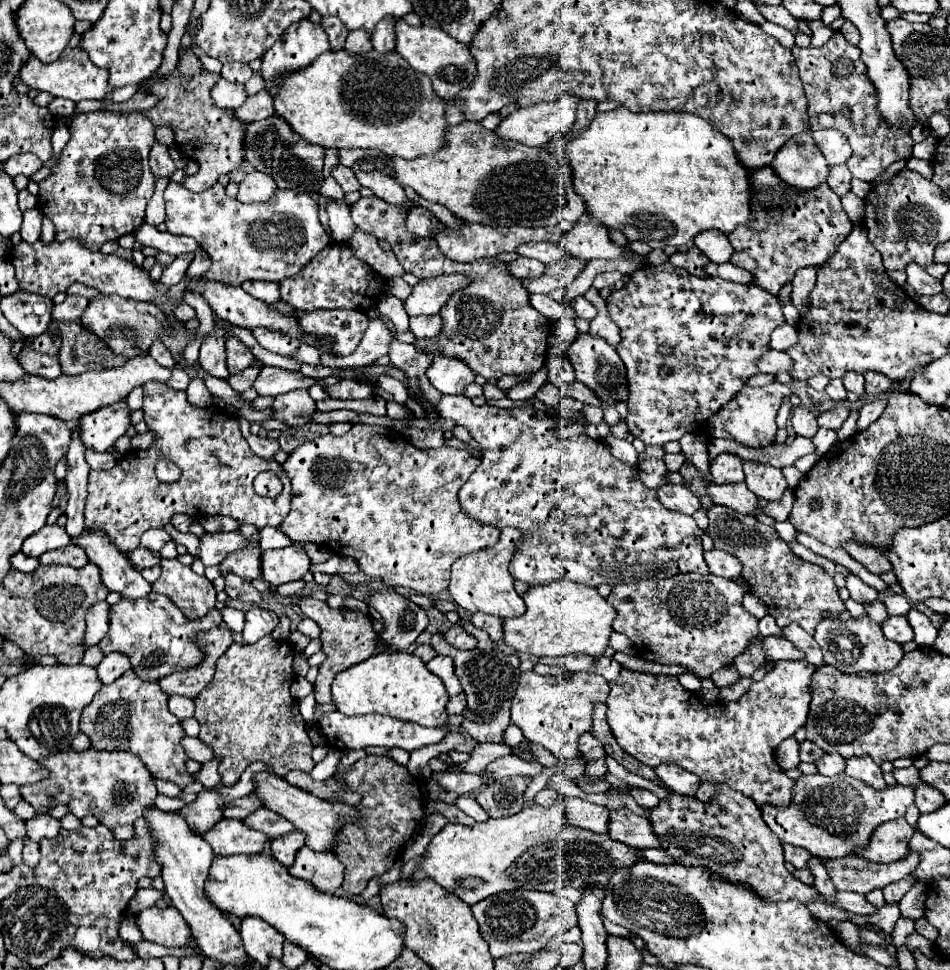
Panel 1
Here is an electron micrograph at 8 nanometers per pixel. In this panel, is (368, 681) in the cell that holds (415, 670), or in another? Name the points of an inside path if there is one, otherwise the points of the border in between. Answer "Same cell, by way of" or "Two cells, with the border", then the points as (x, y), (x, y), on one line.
Same cell, by way of (392, 680)

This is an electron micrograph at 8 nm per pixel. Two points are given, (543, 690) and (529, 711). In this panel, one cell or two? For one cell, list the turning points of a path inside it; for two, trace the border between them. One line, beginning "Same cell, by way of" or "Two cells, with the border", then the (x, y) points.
Same cell, by way of (536, 701)

